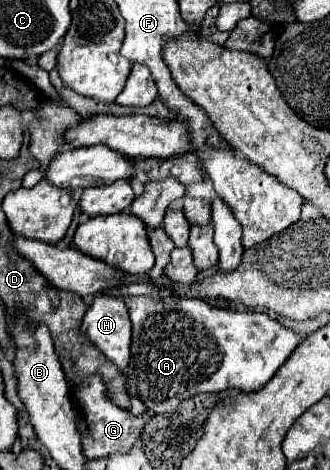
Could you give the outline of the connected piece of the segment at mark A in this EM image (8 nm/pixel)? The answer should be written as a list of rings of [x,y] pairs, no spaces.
[[[126,297],[132,319],[132,357],[124,369],[128,377],[128,393],[138,397],[154,413],[174,411],[184,399],[204,391],[224,391],[238,387],[242,391],[258,391],[272,379],[282,363],[292,355],[292,349],[302,341],[296,333],[284,329],[266,313],[250,309],[220,309],[204,299],[176,297]]]

